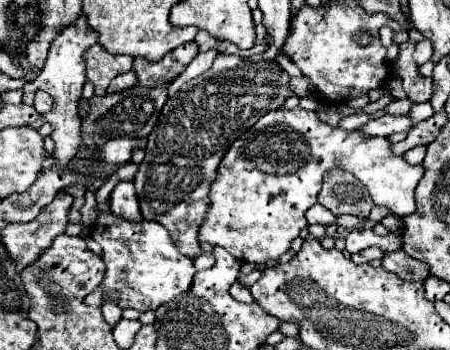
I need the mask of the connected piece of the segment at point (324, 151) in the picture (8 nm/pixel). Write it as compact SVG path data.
M293 108L293 110L271 110L267 112L253 128L249 128L229 152L223 156L217 180L211 184L211 208L199 226L199 240L209 242L211 246L223 246L241 262L265 264L267 260L277 260L289 250L289 244L307 228L305 212L317 202L321 190L321 178L327 170L341 168L357 176L373 194L377 206L389 208L397 216L409 216L415 212L415 188L423 176L423 166L409 164L403 156L391 152L391 142L381 136L363 136L363 132L347 132L339 126L329 126L319 120L317 112Z

